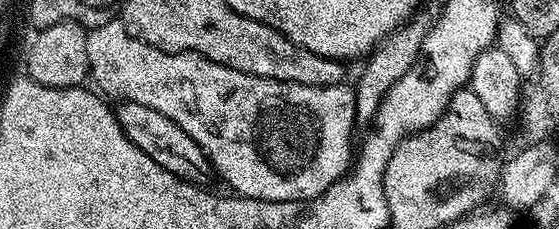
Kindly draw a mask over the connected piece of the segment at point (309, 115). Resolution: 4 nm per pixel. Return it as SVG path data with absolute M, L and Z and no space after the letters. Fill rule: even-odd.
M119 18L88 31L87 53L90 79L95 79L94 87L104 97L116 96L114 99L119 102L141 102L141 106L149 106L149 110L157 110L177 122L177 126L201 146L217 176L231 187L228 189L237 190L240 196L306 202L329 190L340 174L348 171L353 158L351 131L357 128L355 89L350 83L329 85L320 90L317 86L250 76L224 64L216 65L196 52L162 52L130 36Z

